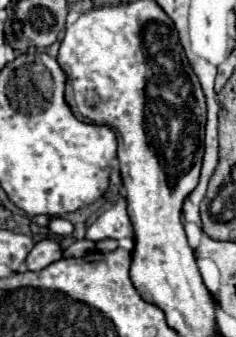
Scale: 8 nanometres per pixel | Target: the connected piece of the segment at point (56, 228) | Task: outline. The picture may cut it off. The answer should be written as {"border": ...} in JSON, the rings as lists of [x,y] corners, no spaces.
{"border":[[[53,217],[48,225],[48,228],[50,230],[50,233],[56,234],[54,236],[58,237],[69,236],[74,230],[74,226],[72,226],[69,221],[61,217]]]}

